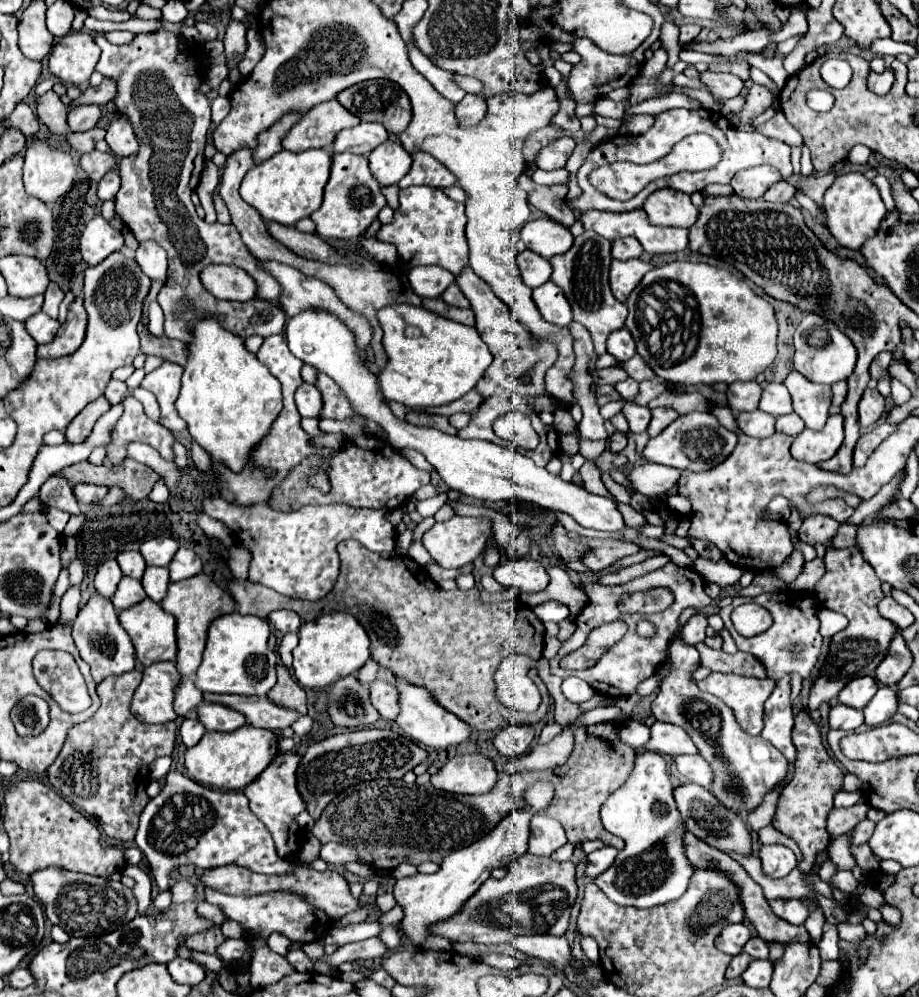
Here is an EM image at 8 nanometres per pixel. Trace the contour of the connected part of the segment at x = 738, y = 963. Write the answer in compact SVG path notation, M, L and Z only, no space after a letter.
M738 953L736 957L732 957L732 961L730 961L730 965L728 965L728 971L726 971L726 977L728 979L736 979L736 977L740 977L742 973L744 973L744 969L748 967L748 963L752 961L752 957L748 957L748 953Z

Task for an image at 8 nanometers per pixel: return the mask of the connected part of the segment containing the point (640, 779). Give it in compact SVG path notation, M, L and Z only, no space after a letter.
M644 751L636 755L628 781L602 805L602 825L606 831L624 839L626 843L614 865L594 879L606 897L610 897L610 901L618 905L634 905L634 901L626 899L638 899L636 907L644 909L674 901L686 891L694 869L682 851L680 837L684 823L672 797L666 761L660 753Z

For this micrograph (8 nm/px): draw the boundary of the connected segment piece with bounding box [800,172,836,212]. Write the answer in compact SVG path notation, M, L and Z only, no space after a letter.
M830 172L821 177L803 177L800 180L801 192L808 196L811 200L821 207L824 211L823 196L828 187L832 185L836 178L835 173Z

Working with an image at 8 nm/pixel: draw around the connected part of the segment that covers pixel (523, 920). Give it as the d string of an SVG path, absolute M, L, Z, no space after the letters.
M524 857L510 863L504 879L488 879L474 897L470 897L462 913L432 927L434 935L450 941L472 941L482 945L510 943L518 935L556 935L564 937L570 925L570 911L576 901L578 887L574 881L574 865L570 861L556 863L548 857Z

